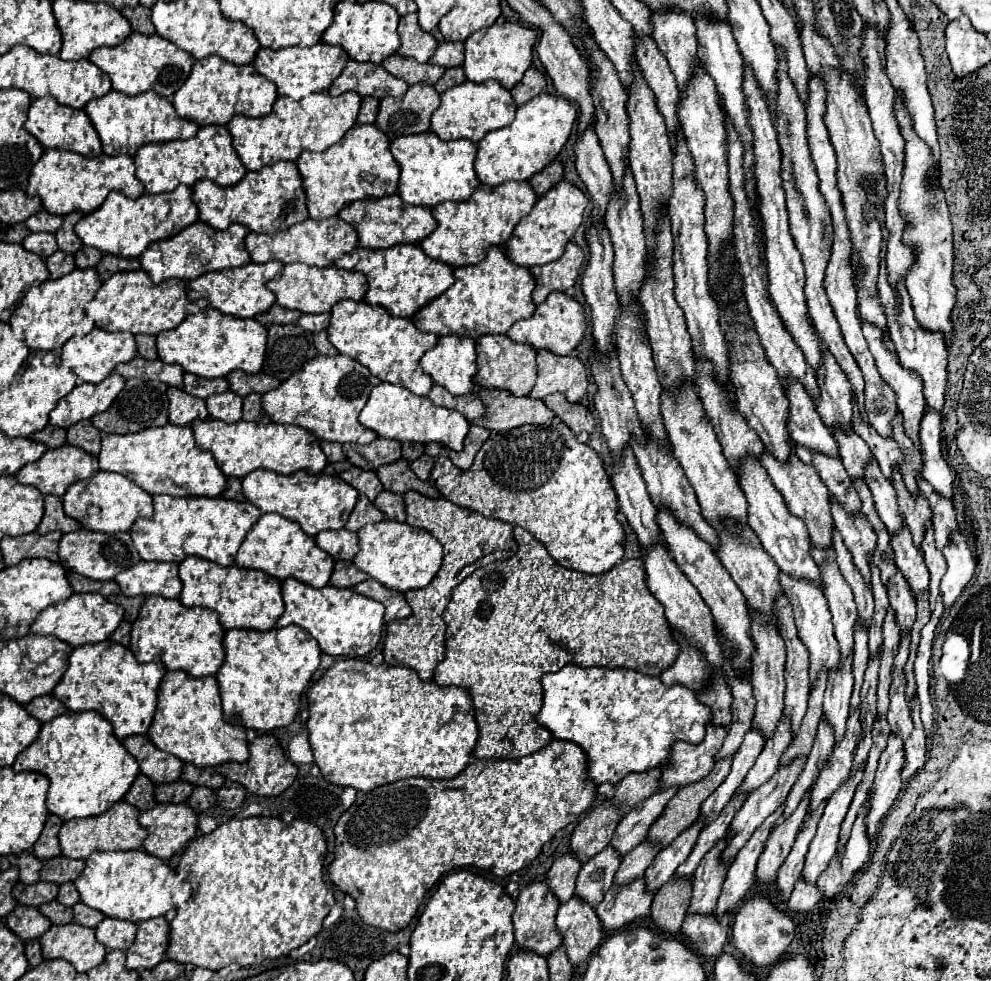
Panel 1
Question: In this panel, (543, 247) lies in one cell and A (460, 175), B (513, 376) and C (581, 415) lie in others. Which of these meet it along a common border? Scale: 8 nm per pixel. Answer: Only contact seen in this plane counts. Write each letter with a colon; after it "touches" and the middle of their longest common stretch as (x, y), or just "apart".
A: apart
B: apart
C: apart

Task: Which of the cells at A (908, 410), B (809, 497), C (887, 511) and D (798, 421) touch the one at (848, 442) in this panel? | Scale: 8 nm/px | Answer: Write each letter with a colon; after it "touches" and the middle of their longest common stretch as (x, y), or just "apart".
A: apart
B: apart
C: touches (864, 468)
D: touches (836, 443)

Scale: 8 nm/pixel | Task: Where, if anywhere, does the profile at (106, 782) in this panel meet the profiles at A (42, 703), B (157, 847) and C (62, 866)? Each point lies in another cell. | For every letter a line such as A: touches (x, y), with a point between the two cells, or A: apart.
A: touches (54, 718)
B: apart
C: apart

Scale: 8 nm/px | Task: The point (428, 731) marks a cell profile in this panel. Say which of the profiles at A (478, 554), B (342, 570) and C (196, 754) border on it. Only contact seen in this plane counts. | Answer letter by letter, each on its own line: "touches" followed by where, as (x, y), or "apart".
A: touches (446, 685)
B: apart
C: apart

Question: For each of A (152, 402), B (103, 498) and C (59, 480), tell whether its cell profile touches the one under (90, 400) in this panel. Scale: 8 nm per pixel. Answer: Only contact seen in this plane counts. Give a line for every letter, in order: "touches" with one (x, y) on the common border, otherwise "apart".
A: touches (111, 403)
B: apart
C: apart

